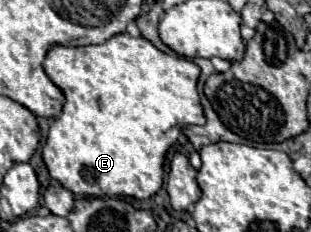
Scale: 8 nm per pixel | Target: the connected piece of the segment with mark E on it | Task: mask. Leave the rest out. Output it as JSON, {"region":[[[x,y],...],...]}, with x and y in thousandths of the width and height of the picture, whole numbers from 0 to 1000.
{"region":[[[376,147],[376,155],[363,155],[357,172],[344,172],[338,190],[318,190],[318,198],[170,198],[151,224],[138,293],[145,293],[151,328],[209,405],[203,491],[196,491],[190,517],[177,517],[164,534],[158,586],[151,586],[145,629],[138,629],[138,698],[151,707],[151,733],[158,733],[164,767],[190,776],[196,802],[228,819],[235,836],[254,836],[254,845],[312,845],[312,853],[421,845],[421,853],[441,853],[441,862],[473,862],[473,853],[498,845],[518,819],[518,802],[524,802],[524,707],[531,707],[531,672],[537,672],[543,638],[569,612],[569,595],[588,569],[588,552],[601,552],[614,534],[659,534],[653,457],[646,457],[646,431],[640,431],[640,405],[633,405],[633,345],[640,345],[646,293],[621,259],[576,250],[563,233],[531,233],[531,224],[505,216],[466,164],[428,164],[415,147]]]}

